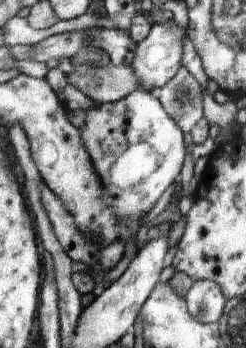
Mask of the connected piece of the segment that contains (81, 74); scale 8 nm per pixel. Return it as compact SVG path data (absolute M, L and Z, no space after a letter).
M111 62L104 67L76 64L66 76L71 86L92 99L94 104L115 103L139 88L132 67L114 66Z

